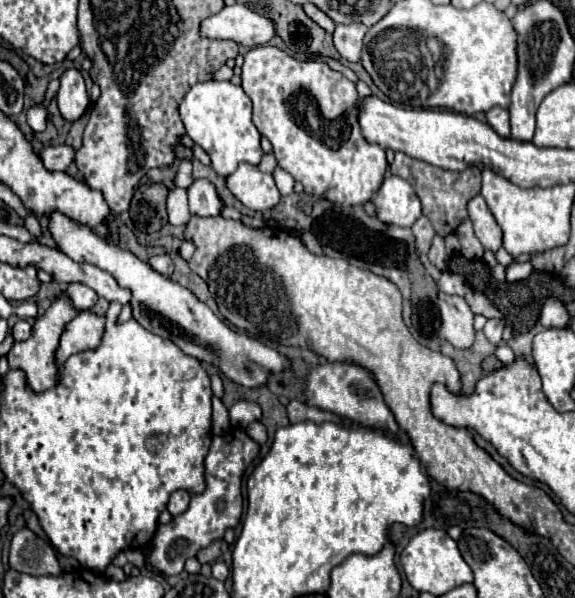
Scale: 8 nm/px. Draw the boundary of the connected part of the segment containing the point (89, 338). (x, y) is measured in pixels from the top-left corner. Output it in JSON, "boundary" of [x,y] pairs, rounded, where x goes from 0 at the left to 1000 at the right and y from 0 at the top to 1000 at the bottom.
{"boundary":[[[139,522],[111,552],[104,565],[104,579],[97,585],[101,615],[129,592],[146,582],[170,582],[177,569],[177,555],[184,545],[184,528],[170,528],[163,522]]]}

